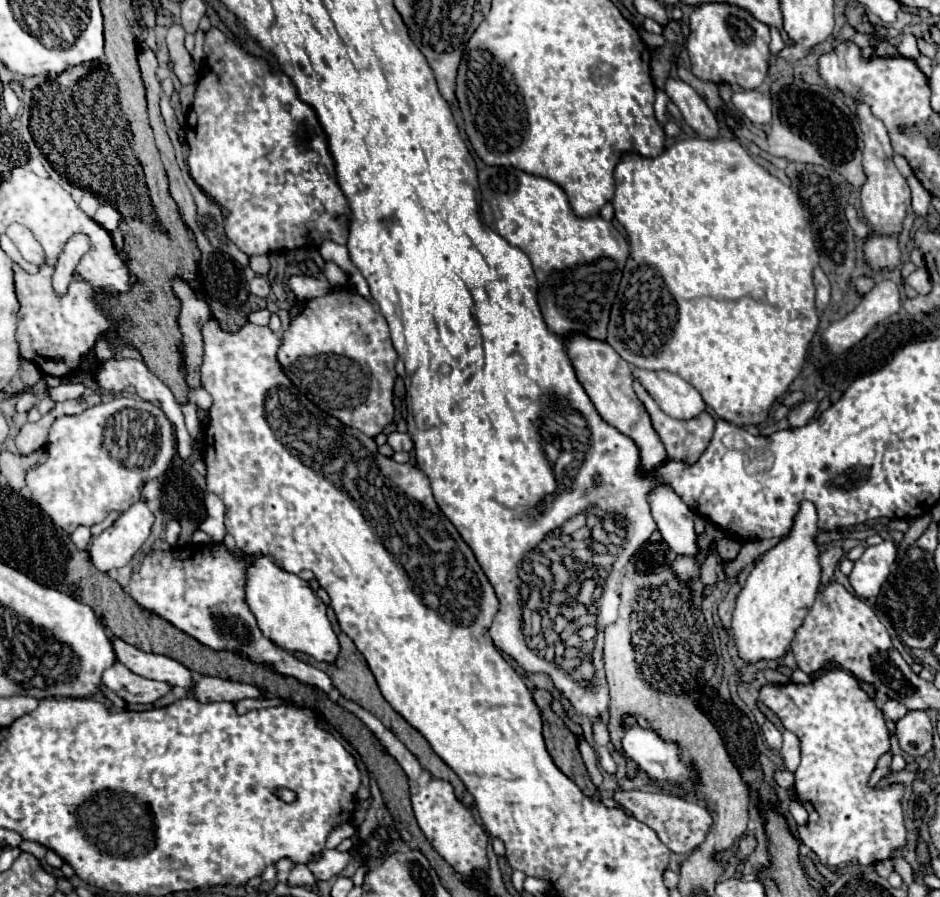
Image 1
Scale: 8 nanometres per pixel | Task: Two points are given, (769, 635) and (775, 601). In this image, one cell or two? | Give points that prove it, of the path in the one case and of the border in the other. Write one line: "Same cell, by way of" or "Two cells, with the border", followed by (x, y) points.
Same cell, by way of (777, 618)

